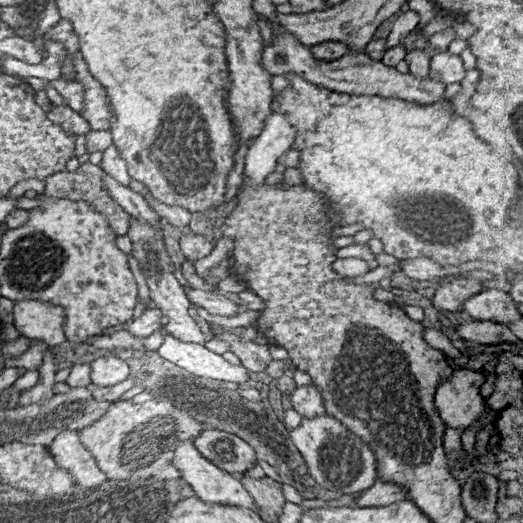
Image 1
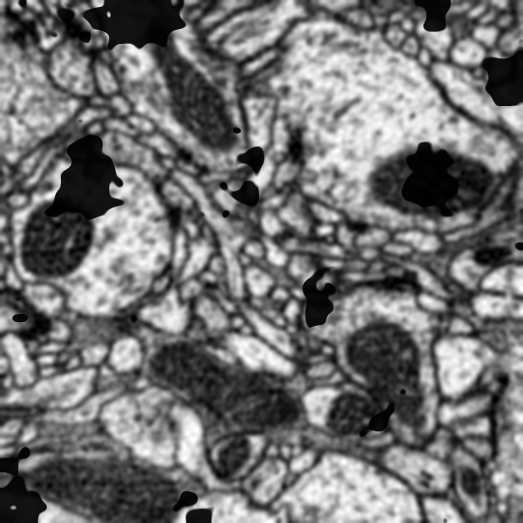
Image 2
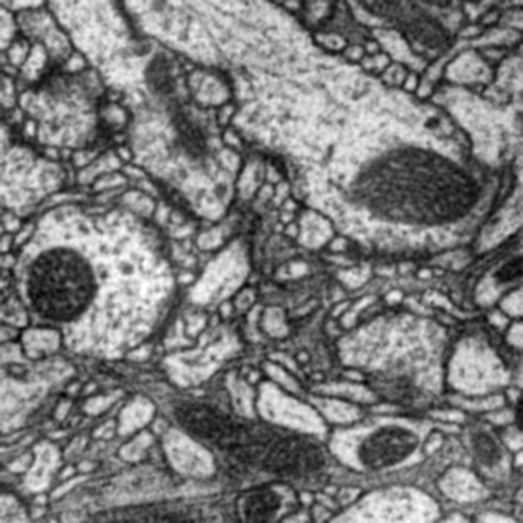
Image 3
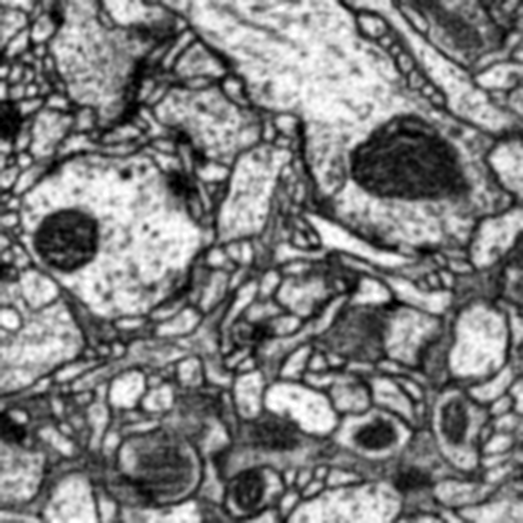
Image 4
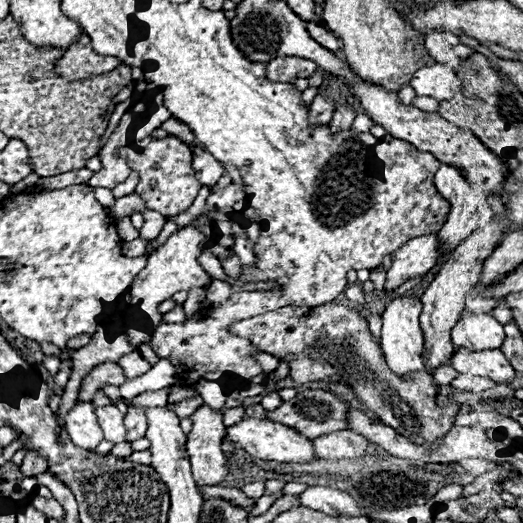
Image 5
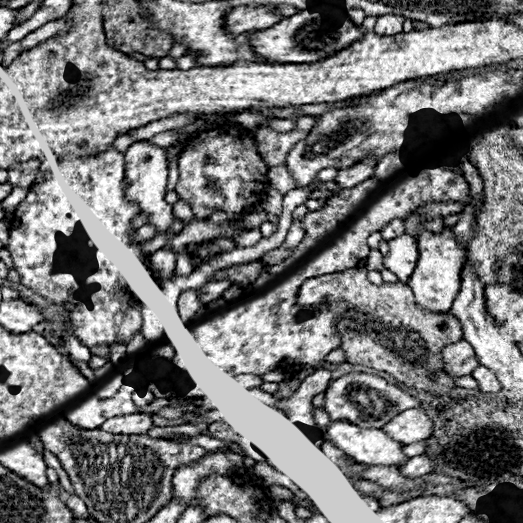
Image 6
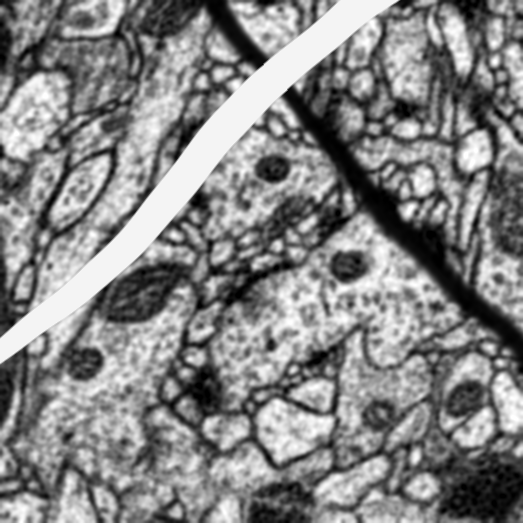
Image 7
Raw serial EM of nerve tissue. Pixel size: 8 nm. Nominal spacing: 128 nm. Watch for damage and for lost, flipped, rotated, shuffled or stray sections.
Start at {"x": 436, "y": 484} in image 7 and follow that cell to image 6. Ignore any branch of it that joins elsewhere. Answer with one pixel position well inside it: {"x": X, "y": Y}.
{"x": 489, "y": 383}

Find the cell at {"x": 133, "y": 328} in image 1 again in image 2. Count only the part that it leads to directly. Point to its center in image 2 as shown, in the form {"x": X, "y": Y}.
{"x": 201, "y": 251}

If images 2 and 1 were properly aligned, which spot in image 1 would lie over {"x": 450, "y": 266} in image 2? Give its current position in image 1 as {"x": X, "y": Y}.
{"x": 440, "y": 296}

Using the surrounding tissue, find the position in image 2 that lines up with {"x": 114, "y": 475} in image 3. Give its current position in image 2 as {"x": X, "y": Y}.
{"x": 90, "y": 428}

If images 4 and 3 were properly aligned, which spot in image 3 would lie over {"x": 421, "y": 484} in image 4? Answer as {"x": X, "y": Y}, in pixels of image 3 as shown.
{"x": 451, "y": 487}

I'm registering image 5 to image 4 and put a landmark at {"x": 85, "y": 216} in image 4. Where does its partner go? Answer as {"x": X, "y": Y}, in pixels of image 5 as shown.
{"x": 29, "y": 251}

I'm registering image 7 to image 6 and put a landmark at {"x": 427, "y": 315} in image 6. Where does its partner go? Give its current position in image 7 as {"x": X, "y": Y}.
{"x": 349, "y": 428}

